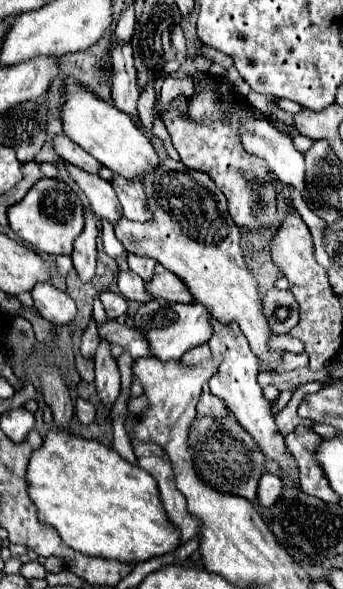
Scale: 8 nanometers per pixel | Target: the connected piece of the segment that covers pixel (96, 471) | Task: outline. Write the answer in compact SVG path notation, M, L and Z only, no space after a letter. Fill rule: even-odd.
M49 430L41 448L37 448L33 454L31 454L31 460L29 460L29 466L27 466L27 490L29 490L29 498L33 502L33 506L37 508L37 514L39 514L39 522L41 524L47 524L51 526L53 530L57 530L57 534L61 536L61 540L71 546L73 550L77 552L83 552L87 556L97 556L97 558L113 558L113 560L121 560L121 562L143 562L143 560L149 560L153 556L163 556L167 552L173 552L179 544L177 544L177 528L169 528L169 522L165 520L165 512L161 512L161 500L159 500L159 492L157 492L157 484L155 480L141 468L137 466L131 466L129 462L125 462L113 448L97 442L97 440L85 440L85 438L77 438L77 436L71 436L69 432L65 430Z

